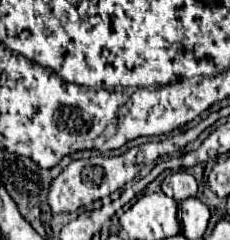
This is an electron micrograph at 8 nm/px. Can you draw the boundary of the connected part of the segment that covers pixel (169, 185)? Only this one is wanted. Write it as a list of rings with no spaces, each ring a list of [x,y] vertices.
[[[187,171],[171,173],[171,175],[167,175],[163,179],[163,193],[173,197],[175,201],[183,201],[187,197],[195,197],[195,193],[197,193],[197,181]]]

